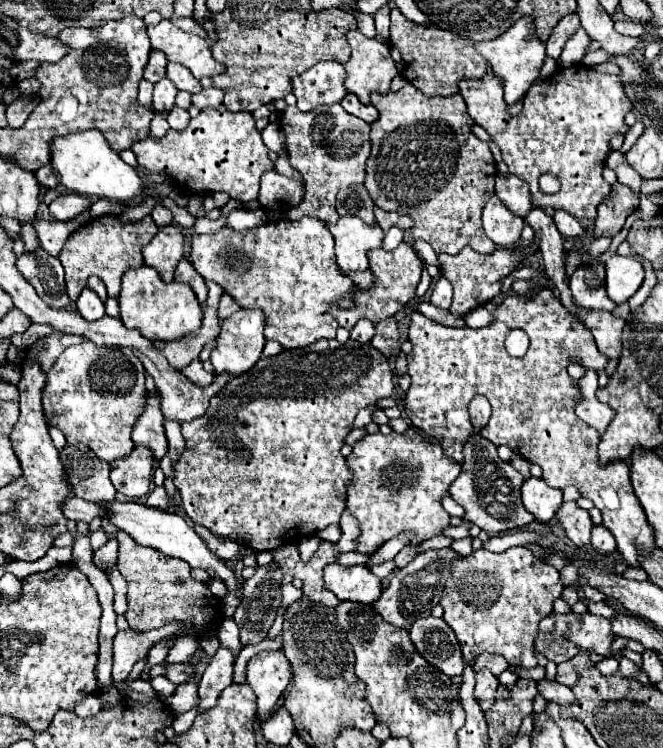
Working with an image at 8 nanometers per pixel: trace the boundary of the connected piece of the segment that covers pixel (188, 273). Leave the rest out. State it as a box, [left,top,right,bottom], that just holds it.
[174,258,208,304]

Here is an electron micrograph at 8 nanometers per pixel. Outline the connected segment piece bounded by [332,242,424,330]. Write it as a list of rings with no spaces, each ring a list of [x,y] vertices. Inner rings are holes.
[[[402,242],[396,250],[392,252],[386,252],[382,248],[376,248],[376,250],[370,250],[368,252],[368,260],[370,260],[370,270],[372,274],[376,276],[376,284],[372,290],[368,292],[362,292],[360,288],[356,288],[356,294],[354,294],[354,302],[356,306],[352,310],[334,310],[334,318],[338,320],[340,326],[352,330],[354,324],[360,320],[360,318],[368,318],[372,320],[374,324],[380,322],[380,320],[386,320],[390,316],[394,316],[404,304],[408,304],[414,296],[416,296],[416,286],[420,282],[420,274],[422,274],[422,260],[418,258],[418,254],[412,250],[412,246],[408,242]]]

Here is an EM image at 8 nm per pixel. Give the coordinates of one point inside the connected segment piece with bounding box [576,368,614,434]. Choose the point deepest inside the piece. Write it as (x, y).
(588, 407)

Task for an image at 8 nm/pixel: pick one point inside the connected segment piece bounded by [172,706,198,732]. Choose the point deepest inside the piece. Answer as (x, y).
(181, 721)

